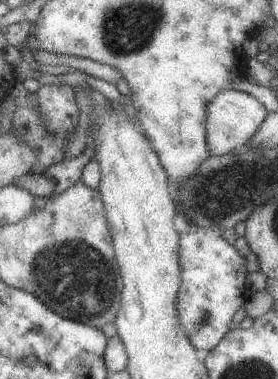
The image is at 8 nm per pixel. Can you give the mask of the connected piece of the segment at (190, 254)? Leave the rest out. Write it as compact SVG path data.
M185 226L179 232L179 290L175 296L177 320L197 352L207 354L217 346L229 332L229 324L239 306L249 298L245 282L249 274L245 272L245 258L241 258L231 244L225 242L219 230L201 230L195 226Z

